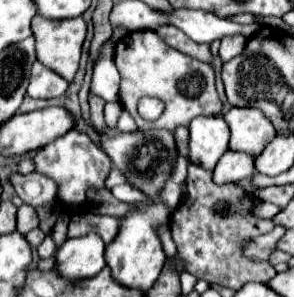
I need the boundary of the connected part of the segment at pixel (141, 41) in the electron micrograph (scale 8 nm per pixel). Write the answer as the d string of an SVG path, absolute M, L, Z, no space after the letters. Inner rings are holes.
M132 31L128 37L122 37L114 47L114 63L122 77L120 103L130 111L138 129L174 131L180 125L188 127L194 117L222 113L222 101L216 93L216 75L212 65L172 49L158 37L156 31ZM142 97L158 97L166 103L164 113L156 121L146 121L138 115L136 105Z

